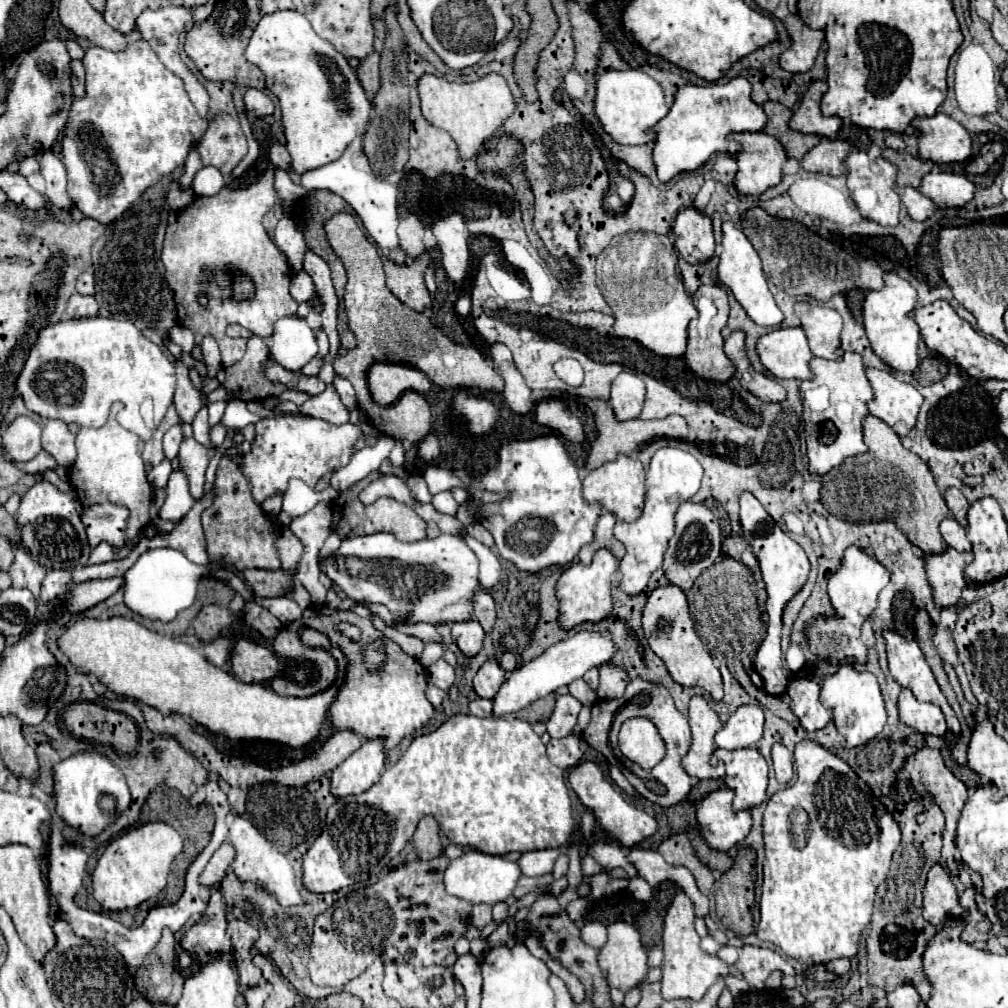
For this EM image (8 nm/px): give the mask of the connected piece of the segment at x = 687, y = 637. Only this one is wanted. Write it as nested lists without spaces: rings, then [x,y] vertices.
[[[666,585],[666,587],[658,587],[650,593],[648,603],[644,607],[644,615],[642,615],[642,629],[646,633],[646,639],[652,647],[652,651],[666,663],[672,679],[684,687],[702,687],[706,689],[714,701],[722,699],[722,677],[718,667],[714,665],[708,649],[704,647],[704,643],[700,641],[696,629],[694,629],[694,621],[688,609],[688,601],[686,595],[680,587],[676,585]]]

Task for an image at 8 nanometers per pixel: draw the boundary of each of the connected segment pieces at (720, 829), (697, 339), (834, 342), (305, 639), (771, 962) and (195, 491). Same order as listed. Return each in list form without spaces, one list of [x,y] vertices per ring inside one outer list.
[[[718,789],[700,803],[696,813],[704,841],[718,851],[744,841],[752,829],[752,811],[734,811],[732,799],[732,789]]]
[[[710,283],[710,285],[700,285],[698,291],[694,293],[694,305],[698,309],[698,319],[694,319],[688,327],[688,349],[684,353],[688,367],[704,377],[704,379],[712,379],[712,381],[728,381],[736,367],[734,363],[728,359],[728,355],[724,353],[724,337],[722,337],[722,329],[728,323],[728,295],[726,289]]]
[[[796,303],[796,315],[802,321],[802,329],[806,331],[810,351],[816,357],[824,359],[840,359],[836,355],[840,347],[840,333],[842,333],[842,317],[828,307],[812,305],[812,303]]]
[[[304,629],[302,631],[302,643],[308,645],[308,647],[320,647],[320,649],[326,649],[326,651],[330,651],[330,647],[332,647],[330,639],[316,629]]]
[[[724,945],[718,951],[718,957],[726,961],[728,965],[734,965],[736,969],[740,969],[752,991],[764,989],[766,977],[776,969],[782,971],[784,975],[796,975],[792,965],[784,961],[772,949],[762,949],[762,947],[752,947],[752,945],[744,945],[744,947]]]
[[[186,437],[180,445],[180,469],[184,469],[190,485],[190,493],[194,499],[204,497],[204,483],[206,483],[206,467],[214,457],[214,449],[200,445],[196,439]]]

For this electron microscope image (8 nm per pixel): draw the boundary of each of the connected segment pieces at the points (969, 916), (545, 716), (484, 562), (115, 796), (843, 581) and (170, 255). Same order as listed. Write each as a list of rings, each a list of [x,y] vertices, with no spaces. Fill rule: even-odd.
[[[968,887],[962,895],[960,895],[960,905],[966,909],[966,927],[962,931],[962,939],[968,943],[974,943],[978,947],[982,947],[988,941],[988,935],[992,931],[992,923],[988,921],[988,917],[984,913],[980,913],[976,901],[974,901],[974,887]]]
[[[554,695],[542,697],[542,699],[534,701],[532,705],[528,705],[526,709],[518,711],[516,717],[518,717],[518,719],[524,719],[524,721],[528,721],[528,723],[536,723],[536,721],[544,721],[544,723],[546,723],[546,721],[550,719],[552,711],[554,711],[554,701],[556,701]]]
[[[462,531],[460,535],[466,541],[466,545],[476,553],[476,557],[480,561],[480,583],[482,583],[482,587],[484,589],[494,587],[500,581],[500,561],[498,561],[498,557],[488,547],[484,547],[482,543],[478,543],[470,535],[466,535],[466,531]]]
[[[80,751],[54,765],[54,799],[58,815],[86,835],[98,835],[130,805],[130,791],[120,767],[96,751]]]
[[[848,547],[842,559],[842,567],[828,579],[828,595],[836,609],[838,619],[818,619],[812,627],[806,627],[806,637],[812,653],[824,657],[828,661],[844,661],[856,659],[858,663],[866,663],[866,643],[862,639],[862,623],[876,609],[876,599],[882,587],[888,583],[890,573],[882,567],[874,557],[868,557],[858,547]]]
[[[268,169],[260,181],[250,187],[224,187],[212,197],[198,197],[194,207],[180,213],[178,221],[166,231],[162,263],[166,267],[168,285],[174,291],[178,323],[196,333],[196,343],[200,343],[204,335],[214,335],[222,349],[222,367],[234,365],[244,355],[244,339],[236,341],[226,337],[226,327],[230,323],[240,323],[248,331],[268,339],[272,337],[274,321],[294,315],[298,309],[298,303],[294,303],[288,293],[290,267],[262,225],[264,215],[280,203],[274,175],[276,171]],[[224,265],[232,265],[232,269],[240,269],[240,273],[252,277],[252,283],[256,285],[254,297],[238,301],[228,293],[228,273],[224,273]],[[212,277],[216,277],[216,285],[208,285]],[[200,289],[212,293],[206,305],[200,305],[198,301]]]

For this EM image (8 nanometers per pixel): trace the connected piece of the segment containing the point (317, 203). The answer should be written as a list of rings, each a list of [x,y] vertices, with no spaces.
[[[320,189],[310,191],[310,193],[296,205],[296,213],[298,213],[298,217],[300,217],[302,225],[304,225],[306,247],[312,249],[312,251],[314,251],[316,255],[320,255],[322,259],[326,259],[326,263],[330,265],[330,271],[332,271],[332,283],[334,283],[334,289],[336,289],[336,295],[338,295],[338,331],[340,331],[342,347],[354,349],[354,347],[356,347],[356,337],[354,337],[354,333],[348,329],[348,317],[346,317],[346,313],[344,313],[344,285],[346,285],[346,281],[348,281],[346,269],[344,269],[340,257],[336,257],[336,253],[332,251],[332,247],[328,245],[328,239],[326,239],[326,233],[324,233],[324,221],[330,219],[334,213],[340,213],[340,211],[344,211],[344,213],[354,213],[352,207],[350,207],[342,197],[338,197],[338,195],[334,195],[334,193],[328,193],[328,191],[320,191]]]

